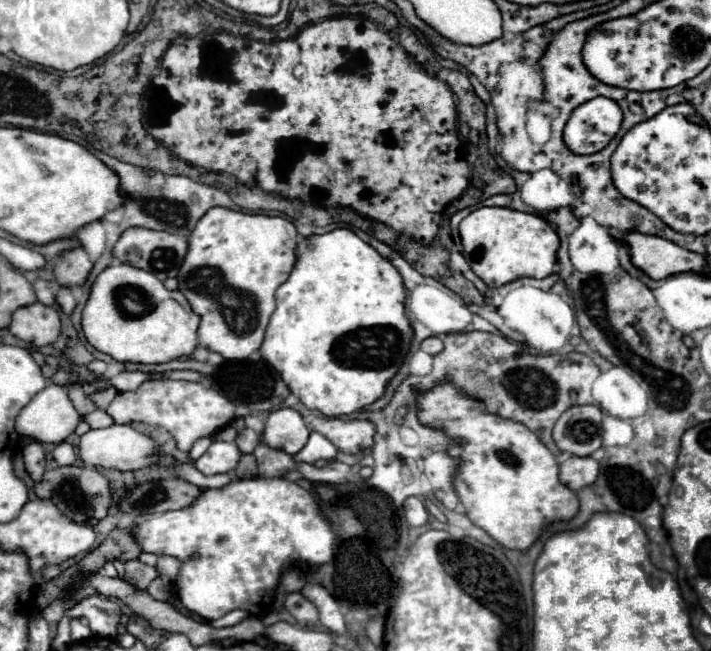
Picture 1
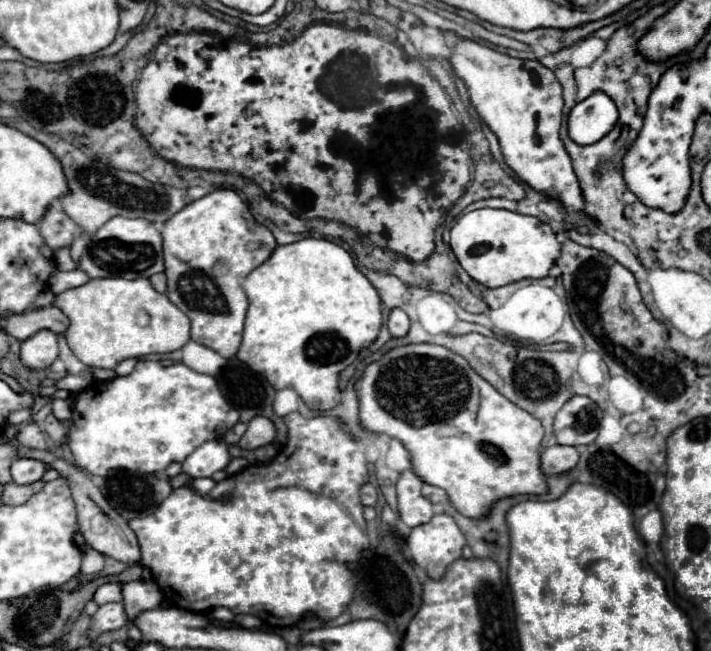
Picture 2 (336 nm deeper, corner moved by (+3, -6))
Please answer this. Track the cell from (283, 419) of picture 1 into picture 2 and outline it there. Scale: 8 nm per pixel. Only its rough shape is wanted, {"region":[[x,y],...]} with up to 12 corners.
{"region":[[253,417],[239,447],[257,449],[275,439],[267,417]]}

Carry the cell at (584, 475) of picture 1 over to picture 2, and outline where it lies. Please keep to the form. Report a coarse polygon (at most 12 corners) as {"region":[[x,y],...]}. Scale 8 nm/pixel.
{"region":[[553,445],[541,453],[541,471],[571,471],[579,453],[569,445]]}

